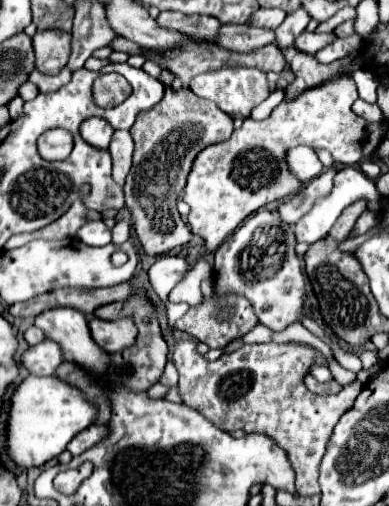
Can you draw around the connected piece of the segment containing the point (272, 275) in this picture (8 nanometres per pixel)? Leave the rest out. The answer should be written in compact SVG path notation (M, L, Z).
M256 211L216 249L214 283L220 297L228 293L244 295L258 317L258 323L270 331L284 331L300 319L304 307L304 273L294 253L296 237L292 225L280 221L276 213Z

